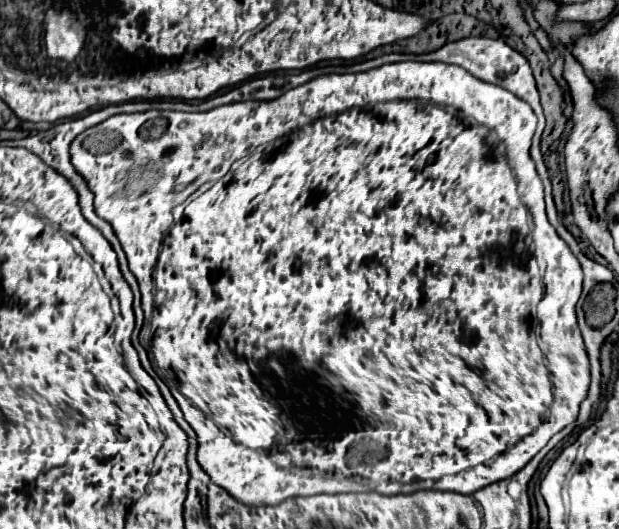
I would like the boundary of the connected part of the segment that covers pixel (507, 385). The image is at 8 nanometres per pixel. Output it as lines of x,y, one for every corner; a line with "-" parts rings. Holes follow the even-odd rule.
408,60
408,62
396,62
396,64
384,64
384,66
380,66
380,68
372,68
372,70
368,70
368,72
360,72
360,74
326,74
326,76
318,76
318,78
314,78
314,80
310,80
310,82
306,82
306,84
302,84
302,86
296,86
296,88
292,88
292,90
288,90
288,92
284,92
284,94
282,94
282,96
280,96
280,98
274,98
274,100
264,100
264,102
232,102
232,104
224,104
224,106
218,106
218,108
214,108
214,110
208,110
208,112
202,112
202,114
186,114
186,112
170,112
170,110
166,110
166,112
158,112
158,110
150,110
150,112
144,112
144,114
116,114
116,116
112,116
112,118
108,118
108,120
104,120
104,122
100,122
100,124
96,124
96,126
92,126
92,128
88,128
88,130
84,130
84,132
82,132
82,134
78,134
78,136
76,136
76,138
74,138
74,140
72,140
72,146
70,146
70,162
72,162
72,166
74,166
74,168
76,168
76,172
78,172
78,174
80,174
80,176
82,176
82,178
84,178
84,180
86,180
86,184
88,184
88,188
90,188
90,190
92,190
92,192
94,192
94,206
96,206
96,214
97,214
97,215
98,215
98,216
99,216
99,217
101,217
101,218
103,218
103,219
104,219
104,220
106,220
106,221
107,221
107,222
109,222
109,223
110,223
110,224
112,224
112,228
114,228
114,232
116,232
116,236
118,236
118,238
120,238
120,242
122,242
122,248
124,248
124,252
126,252
126,256
128,256
128,264
130,264
130,270
132,270
132,272
134,272
134,276
136,276
136,280
138,280
138,284
140,284
140,292
142,292
142,308
144,308
144,312
146,312
146,320
150,320
150,318
152,318
152,320
151,320
151,323
150,323
150,326
151,326
151,328
152,328
152,330
154,330
154,337
153,337
153,340
152,340
152,345
151,345
151,353
152,353
152,355
153,355
153,357
154,357
154,362
156,362
156,366
158,366
158,368
166,368
166,362
170,362
170,368
172,368
172,370
174,370
174,374
176,374
176,378
178,378
178,388
180,388
180,390
170,390
170,392
172,392
172,396
174,396
174,398
176,398
176,402
178,402
178,404
180,404
180,410
182,410
182,412
184,412
184,418
186,418
186,422
188,422
188,424
190,424
190,426
192,426
192,428
194,428
194,432
196,432
196,436
198,436
198,464
200,464
200,466
202,466
202,470
204,470
204,472
206,472
206,474
208,474
208,476
210,476
210,480
212,480
212,482
214,482
214,484
218,484
218,486
222,486
222,488
224,488
224,490
226,490
226,492
228,492
228,494
232,494
232,496
234,496
234,498
236,498
236,500
240,500
240,502
244,502
244,504
256,504
256,506
258,506
258,504
266,504
266,506
274,506
274,504
280,504
280,502
282,502
282,500
286,500
286,498
292,498
292,496
314,496
314,494
338,494
338,492
382,492
382,494
398,494
398,492
404,492
404,494
408,494
408,492
416,492
416,490
448,490
448,492
458,492
458,494
472,494
472,492
476,492
476,490
480,490
480,488
484,488
484,486
488,486
488,484
492,484
492,482
498,482
498,480
504,480
504,478
510,478
510,476
512,476
512,474
516,474
516,472
518,472
518,470
520,470
520,468
522,468
522,466
524,466
524,464
526,464
526,462
528,462
528,460
530,460
530,458
532,458
532,456
536,456
536,454
538,454
538,452
540,452
540,450
542,450
542,448
544,448
544,446
546,446
546,442
548,442
548,440
550,440
550,438
552,438
552,436
554,436
554,434
556,434
556,432
560,432
560,430
562,430
562,428
564,428
564,426
566,426
566,424
572,424
572,422
574,422
574,420
576,420
576,416
578,416
578,408
580,408
580,402
582,402
582,400
584,400
584,398
586,398
586,392
588,392
588,384
590,384
590,370
588,370
588,356
586,356
586,350
584,350
584,342
582,342
582,334
580,334
580,328
578,328
578,322
576,322
576,302
578,302
578,298
580,298
580,292
582,292
582,268
580,268
580,264
578,264
578,260
576,260
576,256
574,256
574,254
572,254
572,250
570,250
570,248
568,248
568,246
566,246
566,244
564,244
564,240
562,240
562,238
560,238
560,236
558,236
558,234
556,234
556,230
554,230
554,226
552,226
552,224
550,224
550,222
548,222
548,218
546,218
546,210
544,210
544,192
542,192
542,180
540,180
540,178
539,178
539,176
538,176
538,174
536,174
536,168
534,168
534,162
532,162
532,158
530,158
530,144
532,144
532,136
534,136
534,130
536,130
536,116
534,116
534,112
532,112
532,108
530,108
530,106
528,106
528,104
526,104
526,102
524,102
524,100
520,100
520,98
516,98
516,96
514,96
514,94
512,94
512,92
508,92
508,90
504,90
504,88
500,88
500,86
496,86
496,84
488,84
488,82
482,82
482,80
478,80
478,78
474,78
474,76
472,76
472,74
470,74
470,72
464,72
464,68
458,68
458,66
450,66
450,64
442,64
442,62
412,62
412,60
-
220,134
224,134
224,136
222,136
222,140
224,140
224,138
226,138
226,142
224,142
224,146
222,146
222,148
226,148
226,144
240,144
240,146
244,146
244,150
246,150
246,152
244,152
244,156
250,156
250,158
248,158
248,162
244,162
244,164
242,164
242,166
240,166
240,170
236,170
236,172
230,172
230,174
228,174
228,176
226,176
226,178
222,178
222,180
218,180
218,182
216,182
216,184
214,184
214,186
212,186
212,188
210,188
210,190
206,190
206,192
204,192
204,194
200,194
200,196
198,196
198,198
194,198
194,200
192,200
192,202
190,202
190,204
188,204
188,206
186,206
186,210
184,210
184,218
182,218
182,222
178,222
178,224
174,224
174,218
172,218
172,208
174,208
174,190
176,190
176,182
178,182
178,184
182,184
182,182
180,182
180,180
178,180
178,178
182,178
182,176
184,176
184,174
182,174
182,170
188,170
188,168
192,168
192,166
196,166
196,162
198,162
198,164
200,164
200,166
202,166
202,160
204,160
204,152
210,152
210,150
208,150
208,146
194,146
194,152
188,152
188,150
178,150
178,144
214,144
214,140
216,140
216,138
218,138
218,136
220,136
-
120,170
124,170
124,172
130,172
130,170
132,170
132,190
128,190
128,186
126,186
126,184
128,184
128,180
130,180
130,176
128,176
128,174
126,174
126,176
124,176
124,172
122,172
122,174
120,174
-
152,272
154,272
154,282
156,282
156,306
152,306
152,304
154,304
154,302
152,302
-
536,310
538,310
538,314
540,314
540,338
538,338
538,334
536,334
536,328
538,328
538,326
536,326
536,316
538,316
538,314
536,314

